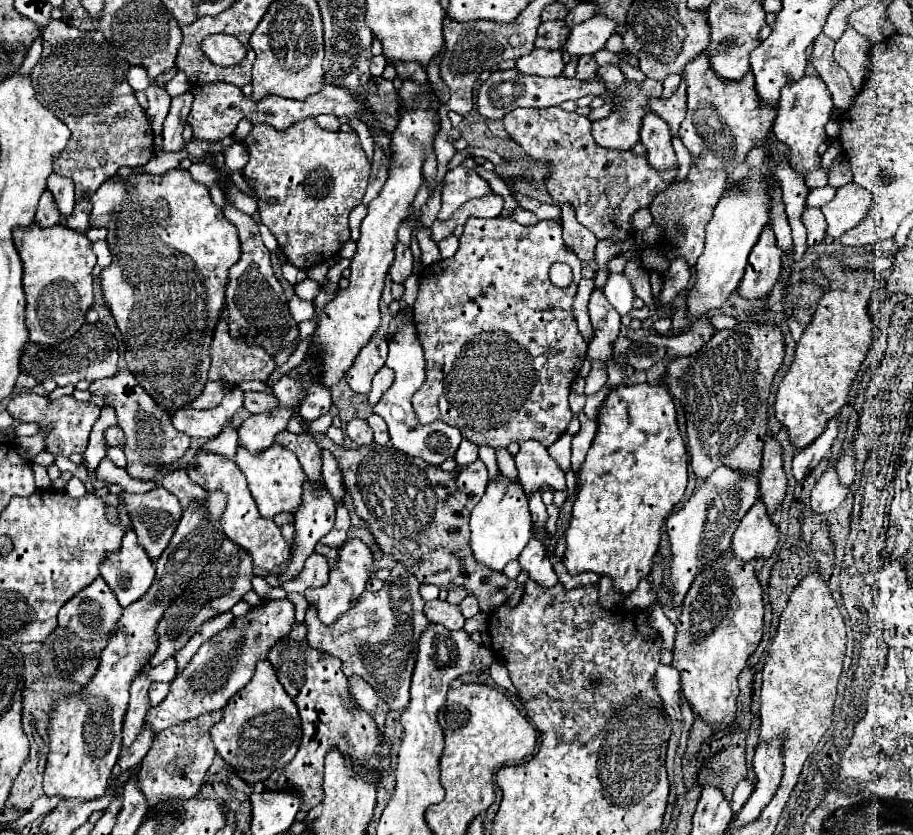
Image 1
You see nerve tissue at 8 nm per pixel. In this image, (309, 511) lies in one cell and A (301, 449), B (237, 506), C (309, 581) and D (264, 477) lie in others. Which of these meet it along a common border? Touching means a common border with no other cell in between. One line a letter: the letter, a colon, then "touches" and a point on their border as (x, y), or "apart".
A: touches (314, 480)
B: touches (289, 555)
C: touches (300, 572)
D: touches (302, 496)

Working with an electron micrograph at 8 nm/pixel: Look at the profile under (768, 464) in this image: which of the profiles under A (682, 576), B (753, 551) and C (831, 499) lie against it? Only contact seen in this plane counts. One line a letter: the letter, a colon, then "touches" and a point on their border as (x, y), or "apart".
A: touches (758, 485)
B: touches (764, 505)
C: apart

